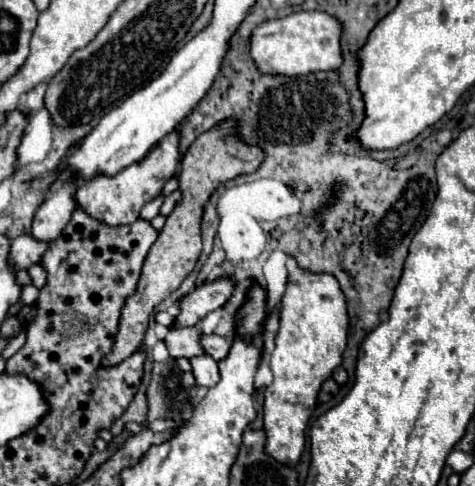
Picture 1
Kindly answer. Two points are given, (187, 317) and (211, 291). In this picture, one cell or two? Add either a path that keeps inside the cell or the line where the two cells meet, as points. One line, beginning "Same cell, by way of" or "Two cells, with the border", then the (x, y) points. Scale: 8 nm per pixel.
Same cell, by way of (187, 315), (204, 303), (204, 292)

